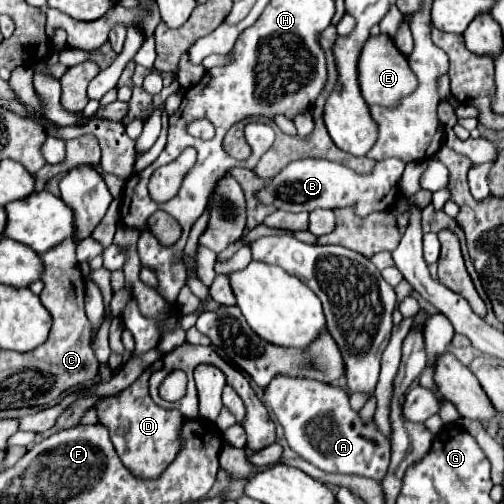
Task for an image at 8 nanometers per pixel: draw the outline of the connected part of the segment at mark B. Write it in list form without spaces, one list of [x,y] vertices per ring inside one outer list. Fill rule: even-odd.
[[[306,158],[288,164],[274,180],[266,184],[262,192],[258,192],[260,202],[268,202],[276,208],[284,208],[286,212],[312,212],[314,208],[336,210],[336,208],[354,208],[356,216],[368,216],[370,212],[390,210],[394,204],[394,196],[398,192],[398,182],[404,172],[404,162],[398,158],[386,158],[376,162],[372,172],[358,174],[338,162]]]

